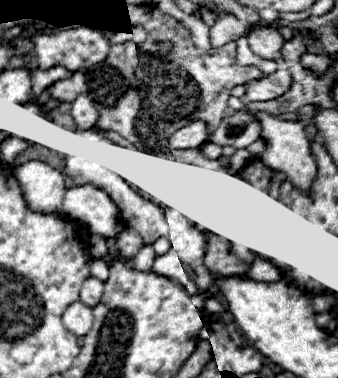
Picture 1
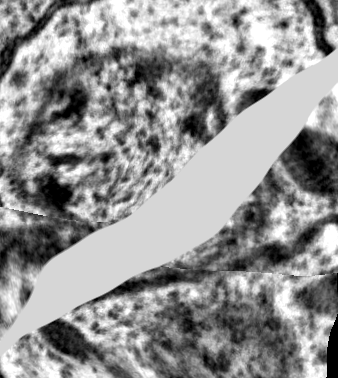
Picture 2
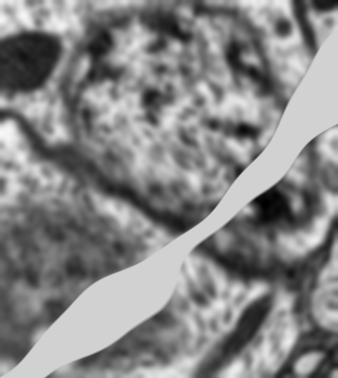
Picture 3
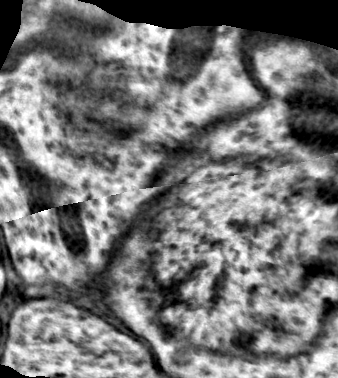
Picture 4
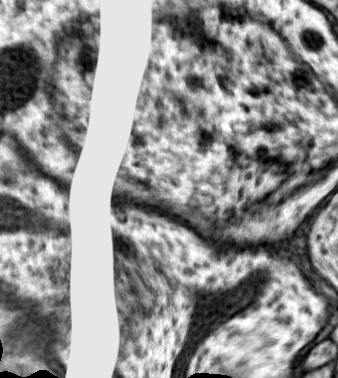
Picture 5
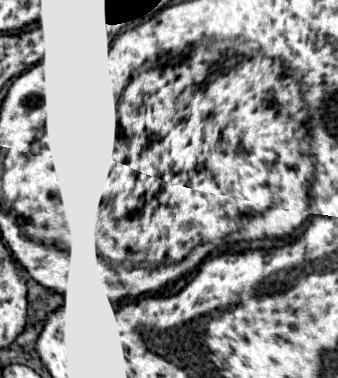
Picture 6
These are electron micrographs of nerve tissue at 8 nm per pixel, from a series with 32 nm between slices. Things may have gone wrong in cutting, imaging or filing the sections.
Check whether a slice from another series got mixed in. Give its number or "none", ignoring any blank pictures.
1

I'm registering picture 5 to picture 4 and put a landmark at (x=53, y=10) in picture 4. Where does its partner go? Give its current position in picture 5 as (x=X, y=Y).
(x=8, y=355)

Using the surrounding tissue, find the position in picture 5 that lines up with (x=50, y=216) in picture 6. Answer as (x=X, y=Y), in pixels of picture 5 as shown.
(x=310, y=162)

